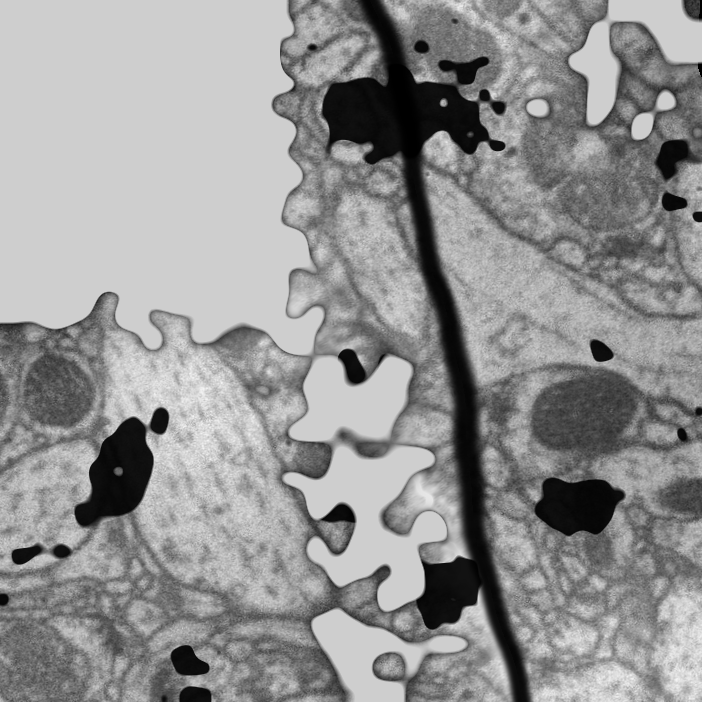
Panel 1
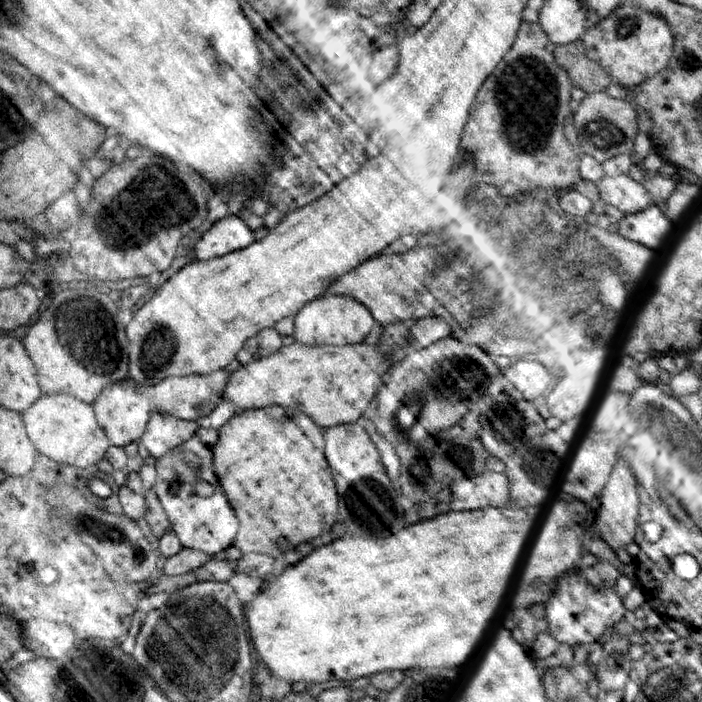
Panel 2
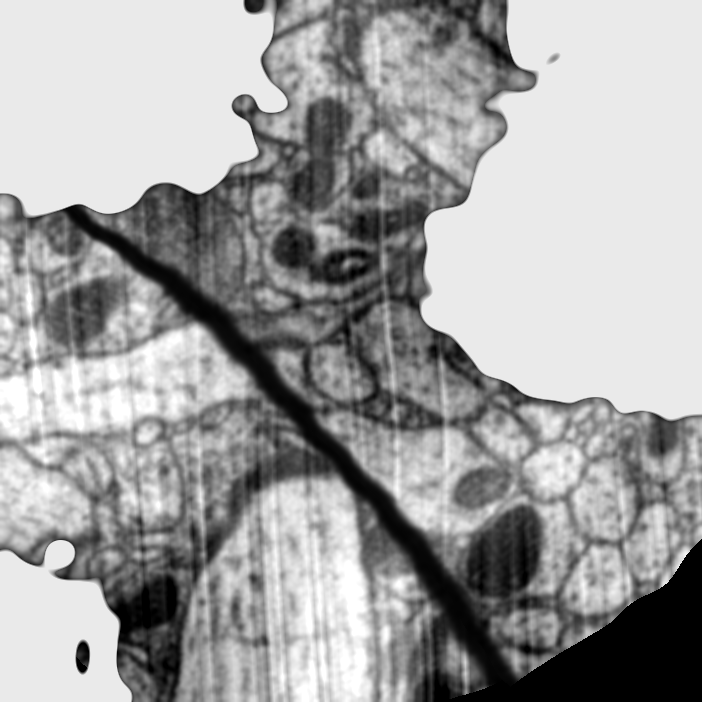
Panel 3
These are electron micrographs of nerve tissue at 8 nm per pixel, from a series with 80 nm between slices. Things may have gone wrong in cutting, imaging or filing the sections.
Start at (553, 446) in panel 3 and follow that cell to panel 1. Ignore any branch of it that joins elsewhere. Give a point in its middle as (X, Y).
(315, 25)

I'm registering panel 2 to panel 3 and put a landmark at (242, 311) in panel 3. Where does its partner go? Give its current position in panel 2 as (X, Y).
(453, 298)

